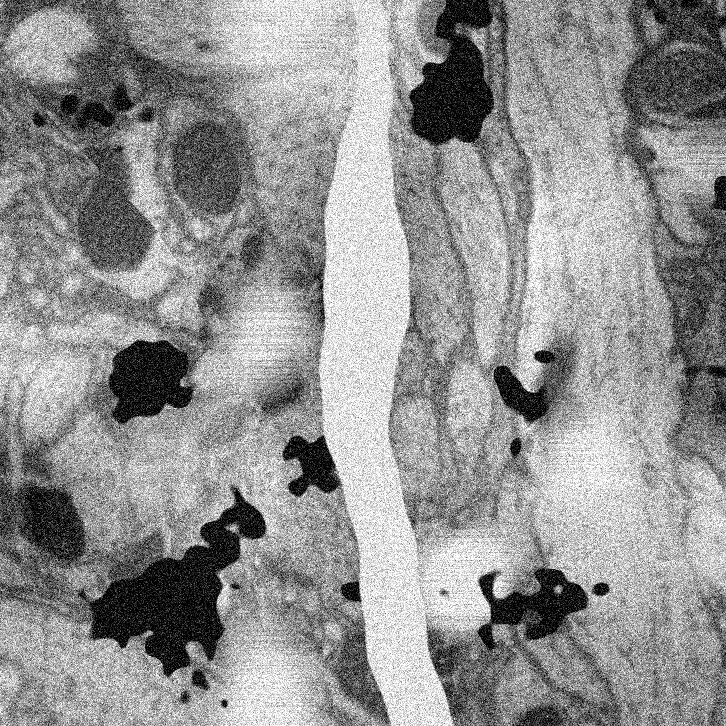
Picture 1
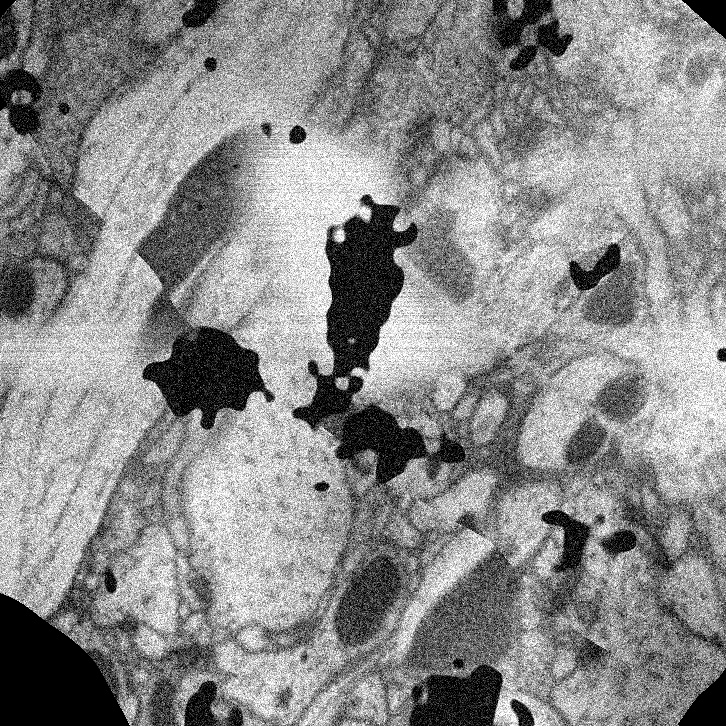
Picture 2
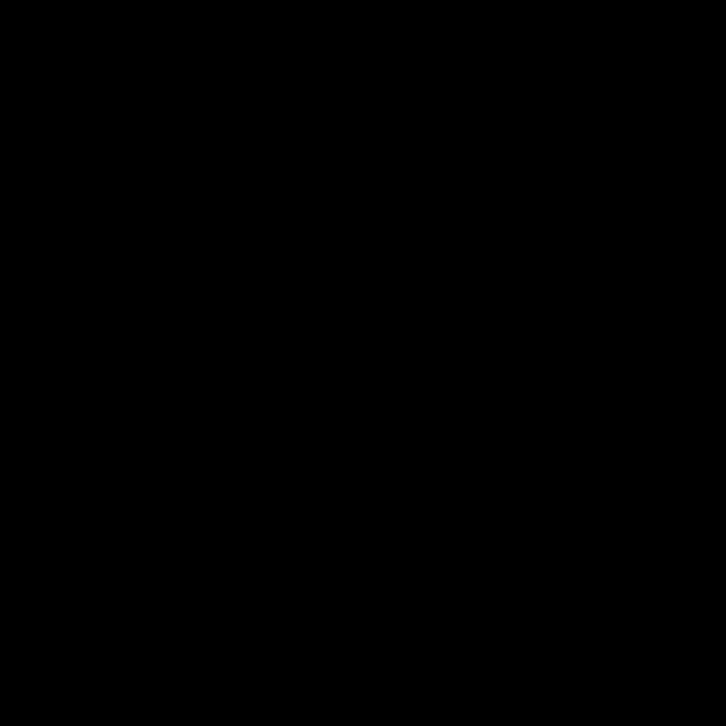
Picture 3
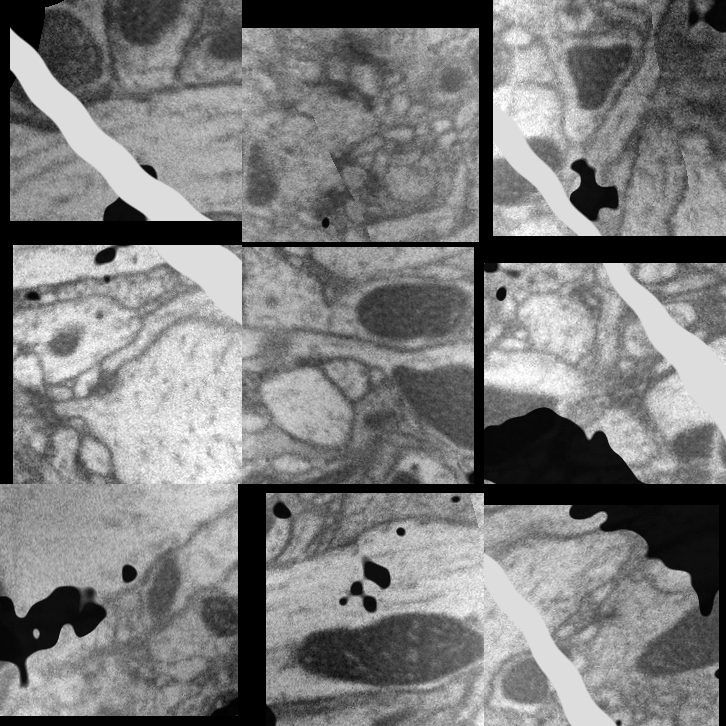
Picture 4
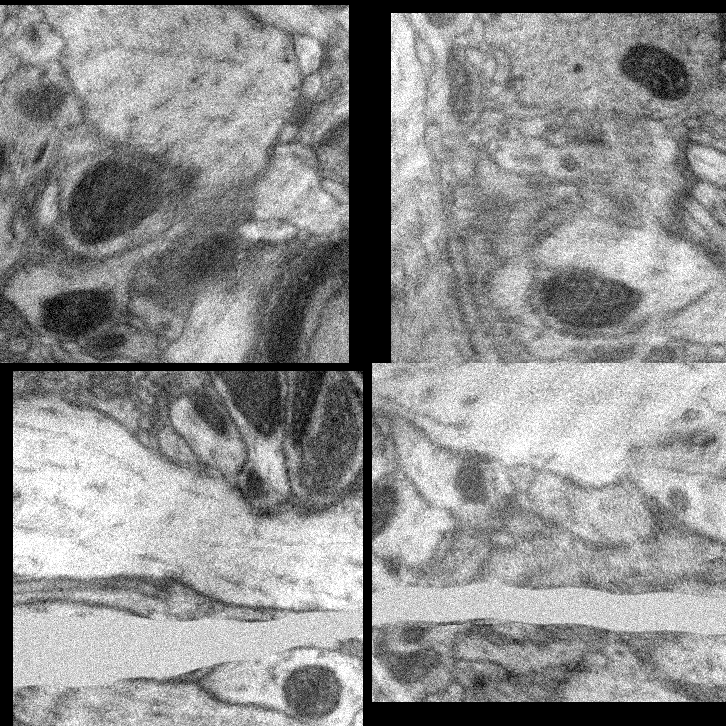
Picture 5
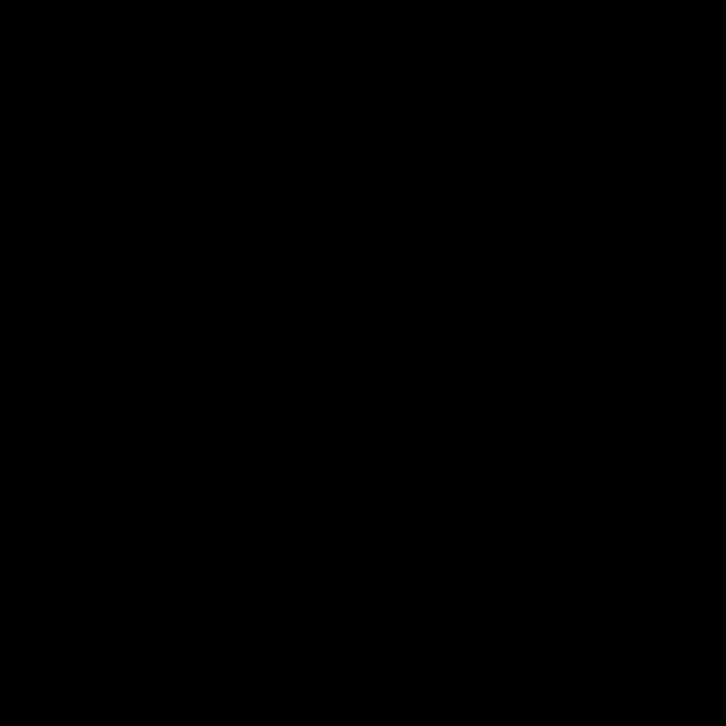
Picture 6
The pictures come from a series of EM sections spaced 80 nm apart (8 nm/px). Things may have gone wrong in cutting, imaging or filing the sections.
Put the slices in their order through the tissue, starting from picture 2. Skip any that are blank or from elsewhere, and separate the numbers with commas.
2, 4, 1, 5

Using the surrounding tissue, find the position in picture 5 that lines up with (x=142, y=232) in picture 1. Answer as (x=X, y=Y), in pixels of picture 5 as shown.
(x=62, y=297)

